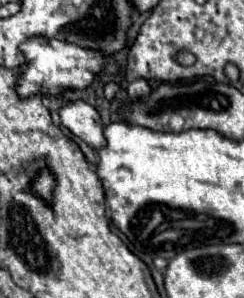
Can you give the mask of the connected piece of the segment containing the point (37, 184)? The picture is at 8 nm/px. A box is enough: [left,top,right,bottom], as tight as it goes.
[32,169,56,201]

